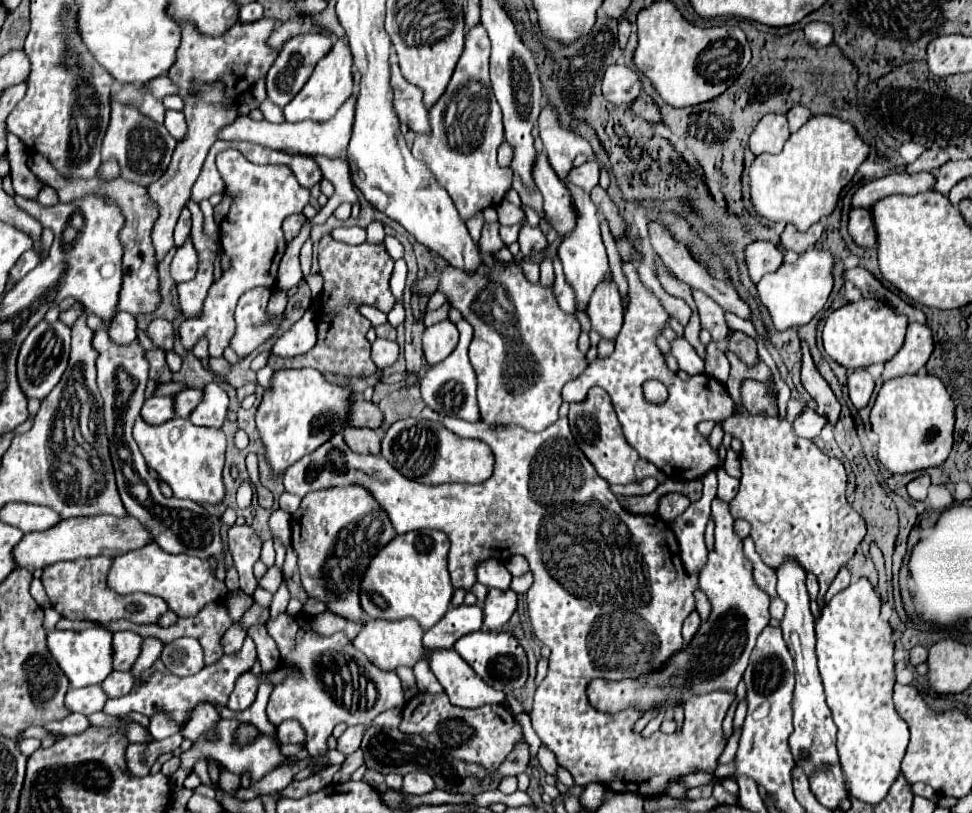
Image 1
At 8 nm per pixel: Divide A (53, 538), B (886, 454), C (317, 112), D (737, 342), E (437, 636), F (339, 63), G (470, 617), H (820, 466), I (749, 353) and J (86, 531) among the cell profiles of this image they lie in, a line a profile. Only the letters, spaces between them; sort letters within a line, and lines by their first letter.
A J
B
C F
D I
E G
H

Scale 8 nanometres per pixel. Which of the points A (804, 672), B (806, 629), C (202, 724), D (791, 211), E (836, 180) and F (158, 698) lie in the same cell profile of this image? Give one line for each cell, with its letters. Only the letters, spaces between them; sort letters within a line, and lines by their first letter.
A B
C
D E
F

